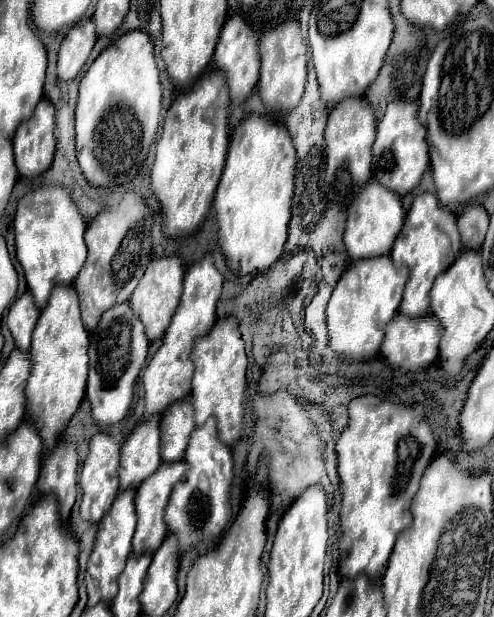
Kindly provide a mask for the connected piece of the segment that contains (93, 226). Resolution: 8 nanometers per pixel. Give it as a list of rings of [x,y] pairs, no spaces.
[[[131,192],[125,194],[117,206],[101,210],[87,226],[85,244],[89,254],[75,278],[75,290],[79,292],[83,324],[87,330],[93,330],[101,314],[113,304],[121,304],[131,298],[151,260],[151,224],[151,208],[141,196]]]

